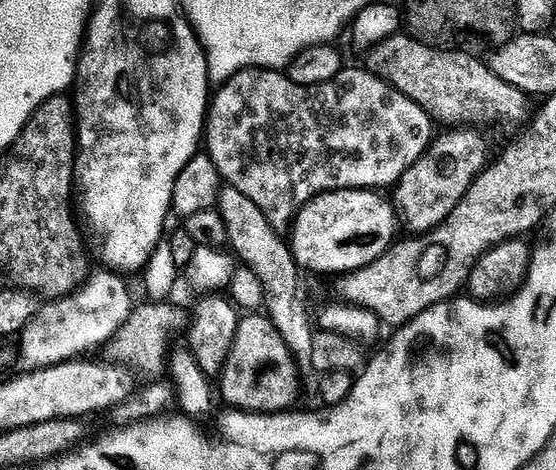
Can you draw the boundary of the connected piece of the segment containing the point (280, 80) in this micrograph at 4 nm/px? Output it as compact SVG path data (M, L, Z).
M365 67L360 69L342 70L343 78L341 85L332 85L330 81L322 85L297 85L284 72L276 69L245 69L241 73L236 73L234 77L229 78L220 86L221 89L212 94L209 112L207 114L207 152L212 157L215 167L221 173L222 182L231 187L235 187L235 191L243 191L243 195L247 195L247 199L251 199L251 203L255 203L255 207L259 207L261 216L265 218L268 228L278 231L285 231L290 228L291 222L300 213L309 201L321 196L322 193L334 193L340 189L368 189L370 191L385 191L390 187L396 186L397 182L410 167L416 163L419 158L424 156L425 151L432 144L435 138L435 121L429 116L428 110L423 105L419 105L409 98L406 94L401 93L393 85L389 84L383 78L377 77Z

